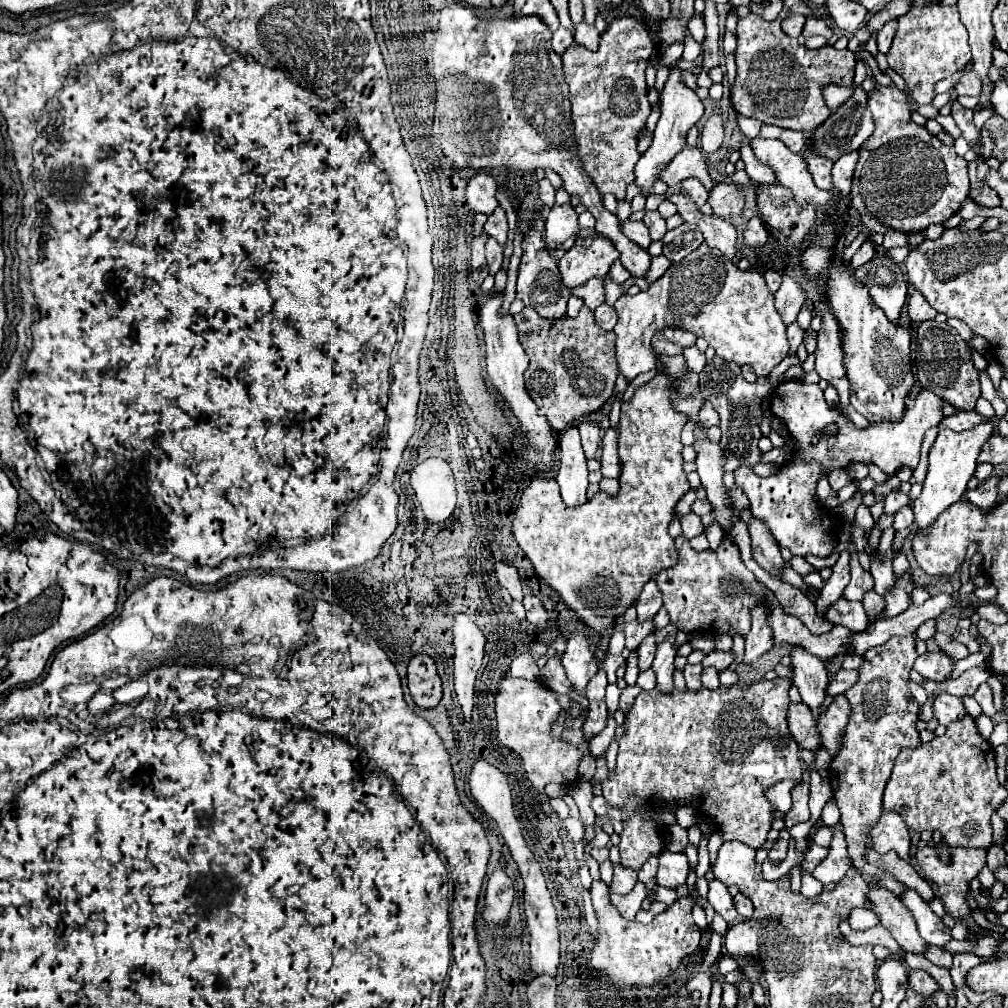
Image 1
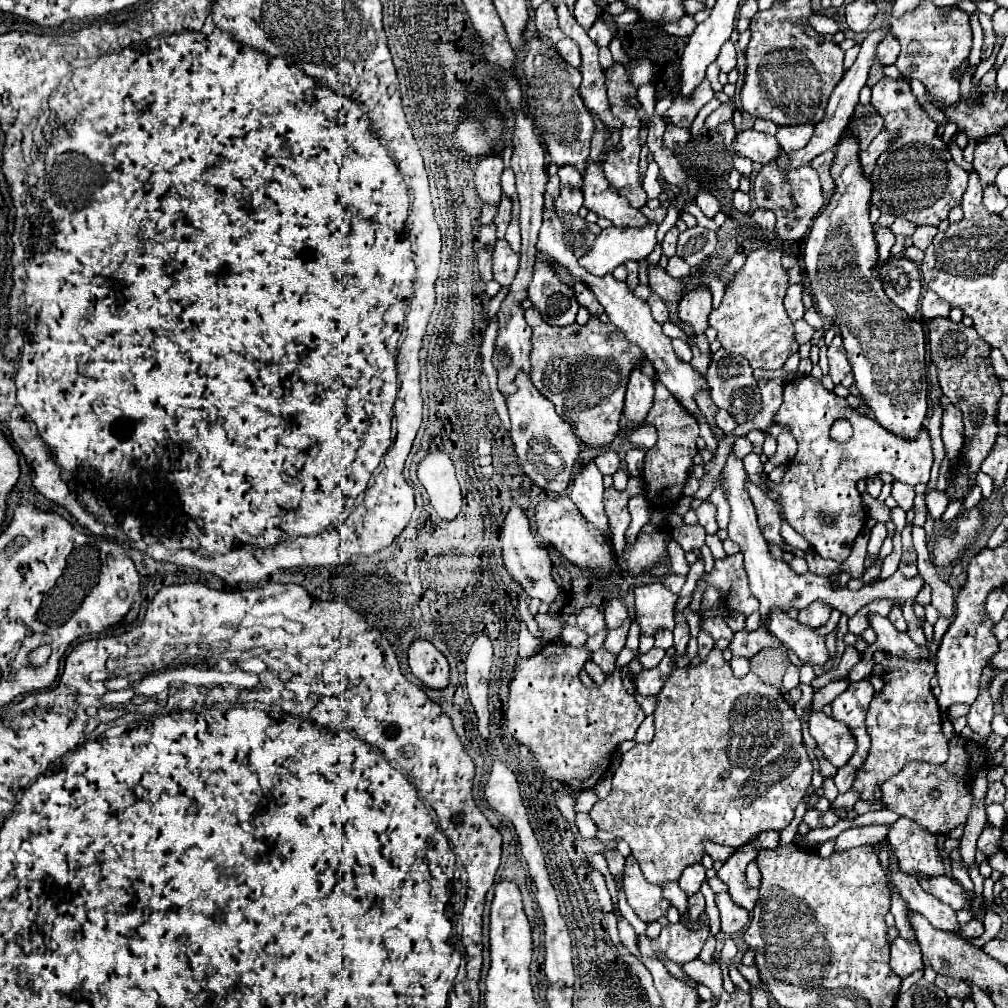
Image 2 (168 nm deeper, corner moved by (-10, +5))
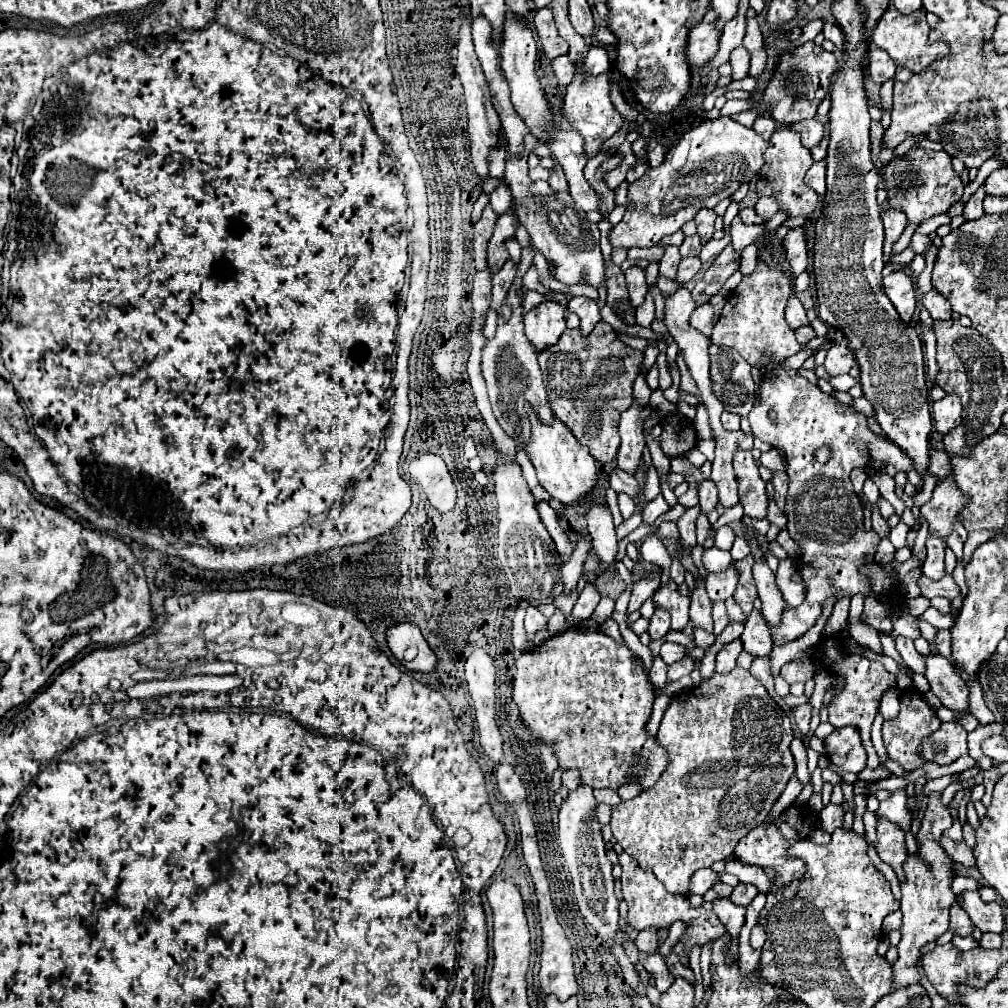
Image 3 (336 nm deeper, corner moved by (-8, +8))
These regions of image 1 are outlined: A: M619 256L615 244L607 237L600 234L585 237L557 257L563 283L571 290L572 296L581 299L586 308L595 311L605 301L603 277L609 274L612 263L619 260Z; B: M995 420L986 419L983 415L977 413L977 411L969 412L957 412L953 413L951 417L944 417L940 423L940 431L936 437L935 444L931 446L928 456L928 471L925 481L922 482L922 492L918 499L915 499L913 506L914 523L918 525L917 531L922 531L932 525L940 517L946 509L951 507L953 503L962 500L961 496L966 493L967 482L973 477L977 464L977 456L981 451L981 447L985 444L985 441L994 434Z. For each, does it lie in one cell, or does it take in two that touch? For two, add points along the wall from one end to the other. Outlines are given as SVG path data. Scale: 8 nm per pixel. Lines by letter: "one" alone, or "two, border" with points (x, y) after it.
A: two, border (602, 278), (589, 278), (571, 290)
B: two, border (987, 419), (984, 423), (968, 430), (956, 431), (949, 427), (941, 429)

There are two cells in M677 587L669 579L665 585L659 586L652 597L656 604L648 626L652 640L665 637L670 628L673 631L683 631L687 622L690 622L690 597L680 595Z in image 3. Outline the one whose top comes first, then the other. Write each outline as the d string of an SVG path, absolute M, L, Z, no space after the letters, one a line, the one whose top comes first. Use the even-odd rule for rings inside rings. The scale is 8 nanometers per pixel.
M669 579L665 585L659 586L652 598L657 606L670 613L670 628L673 631L683 631L687 622L690 622L690 597L680 595L677 587L678 585Z
M655 605L655 611L649 621L648 634L651 639L661 639L670 630L670 613L666 609Z

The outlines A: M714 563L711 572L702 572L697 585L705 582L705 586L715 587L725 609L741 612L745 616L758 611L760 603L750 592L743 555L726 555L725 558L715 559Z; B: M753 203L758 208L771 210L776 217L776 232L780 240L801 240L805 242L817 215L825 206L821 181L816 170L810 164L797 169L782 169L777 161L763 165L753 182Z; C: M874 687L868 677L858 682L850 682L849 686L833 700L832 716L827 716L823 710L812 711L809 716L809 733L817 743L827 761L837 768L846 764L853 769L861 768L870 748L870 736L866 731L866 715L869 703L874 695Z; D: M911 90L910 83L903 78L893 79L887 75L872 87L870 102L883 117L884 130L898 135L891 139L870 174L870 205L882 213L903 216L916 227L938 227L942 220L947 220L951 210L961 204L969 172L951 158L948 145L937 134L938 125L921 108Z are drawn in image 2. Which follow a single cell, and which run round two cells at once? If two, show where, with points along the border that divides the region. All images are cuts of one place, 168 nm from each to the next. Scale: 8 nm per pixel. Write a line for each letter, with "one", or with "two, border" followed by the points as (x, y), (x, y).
A: one
B: one
C: two, border (831, 717), (840, 721), (854, 738), (855, 748), (847, 763)
D: one

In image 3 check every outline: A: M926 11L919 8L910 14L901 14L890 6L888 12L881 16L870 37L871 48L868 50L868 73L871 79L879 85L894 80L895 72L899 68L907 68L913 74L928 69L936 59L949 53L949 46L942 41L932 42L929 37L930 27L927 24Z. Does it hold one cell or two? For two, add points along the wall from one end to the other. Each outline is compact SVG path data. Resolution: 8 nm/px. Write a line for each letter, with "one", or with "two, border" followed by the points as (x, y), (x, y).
A: two, border (871, 45), (873, 44), (881, 48), (898, 68)

